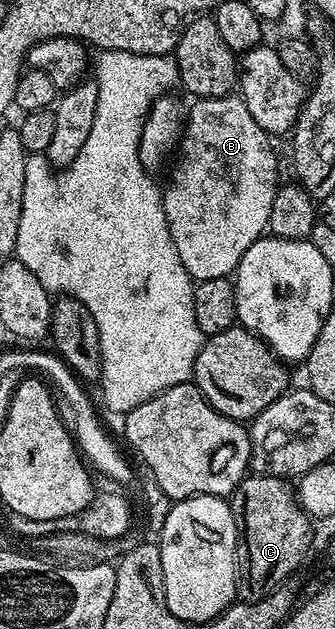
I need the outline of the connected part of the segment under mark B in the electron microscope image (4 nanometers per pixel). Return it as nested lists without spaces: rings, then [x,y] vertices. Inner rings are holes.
[[[241,97],[200,98],[193,104],[195,106],[191,110],[189,107],[184,118],[174,175],[166,190],[164,186],[161,196],[172,244],[176,244],[176,252],[191,278],[203,282],[233,275],[244,252],[248,252],[250,245],[267,233],[272,200],[280,185],[280,159],[272,145],[271,135],[265,134],[260,124],[252,120],[252,112],[248,112]]]

